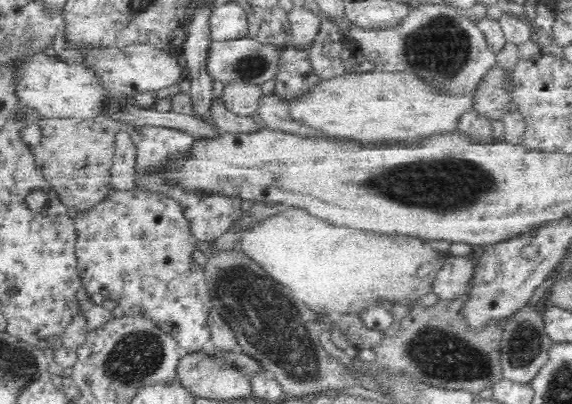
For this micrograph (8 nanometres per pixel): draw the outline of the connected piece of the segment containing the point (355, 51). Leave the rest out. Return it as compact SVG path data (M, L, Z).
M322 17L320 32L308 55L314 73L323 79L377 70L376 64L364 57L348 35L343 23L331 18Z

